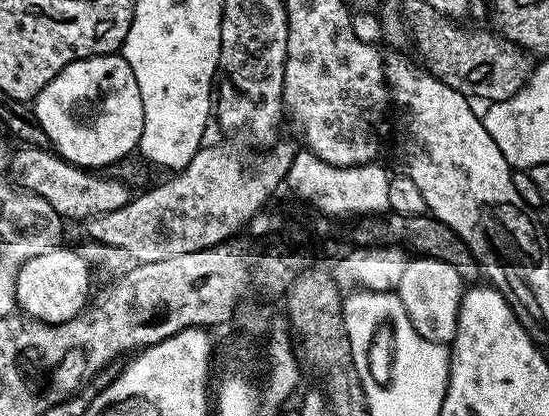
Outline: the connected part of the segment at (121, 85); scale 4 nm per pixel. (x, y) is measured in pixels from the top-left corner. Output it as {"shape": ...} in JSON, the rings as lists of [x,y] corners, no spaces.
{"shape":[[[119,52],[69,64],[53,80],[49,80],[49,84],[45,84],[43,91],[33,100],[33,109],[48,143],[53,144],[54,153],[84,168],[110,167],[123,161],[138,147],[145,124],[145,108],[141,104],[141,88],[137,88],[137,76],[133,76],[133,68],[129,68]]]}

